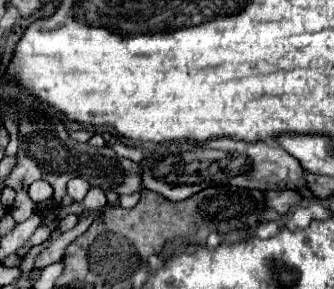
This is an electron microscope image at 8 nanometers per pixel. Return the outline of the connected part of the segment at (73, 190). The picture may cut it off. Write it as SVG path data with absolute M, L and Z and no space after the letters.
M72 178L68 182L68 194L72 196L74 202L82 202L88 190L90 190L90 184L84 178Z

